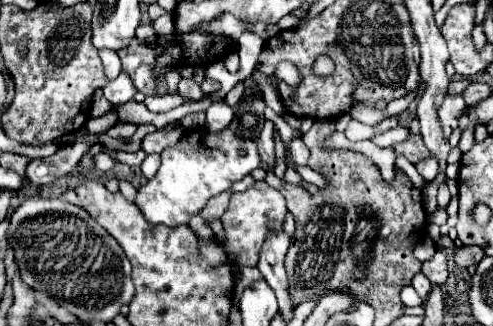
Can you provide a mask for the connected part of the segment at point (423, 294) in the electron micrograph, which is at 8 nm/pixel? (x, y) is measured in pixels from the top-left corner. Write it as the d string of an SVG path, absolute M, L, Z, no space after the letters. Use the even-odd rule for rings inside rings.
M417 273L415 277L413 277L413 281L411 281L411 285L415 287L415 291L419 293L419 297L421 299L427 299L427 295L429 295L429 291L433 289L433 285L429 283L429 279L423 275L423 273Z

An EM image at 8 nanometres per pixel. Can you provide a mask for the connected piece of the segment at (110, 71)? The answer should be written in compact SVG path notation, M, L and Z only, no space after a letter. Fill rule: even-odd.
M99 51L99 57L105 65L105 75L109 79L115 79L121 73L121 61L119 61L117 53L115 51Z

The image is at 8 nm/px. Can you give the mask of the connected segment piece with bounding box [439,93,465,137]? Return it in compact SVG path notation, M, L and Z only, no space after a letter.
M447 93L445 101L443 101L441 109L439 109L439 119L441 119L441 125L443 125L443 129L445 129L445 135L447 135L447 137L449 137L449 135L451 135L451 131L455 129L455 127L447 127L447 119L453 119L453 117L455 117L455 113L463 111L463 105L465 105L463 95L451 95L451 93Z

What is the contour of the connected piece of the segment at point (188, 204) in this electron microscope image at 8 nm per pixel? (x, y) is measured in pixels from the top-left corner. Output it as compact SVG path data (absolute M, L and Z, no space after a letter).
M229 127L219 133L209 133L205 129L193 131L161 153L161 167L157 175L149 179L145 187L139 187L135 203L151 225L163 223L167 227L177 227L189 223L191 213L201 211L213 195L229 189L259 165L261 157L257 141L243 139Z

